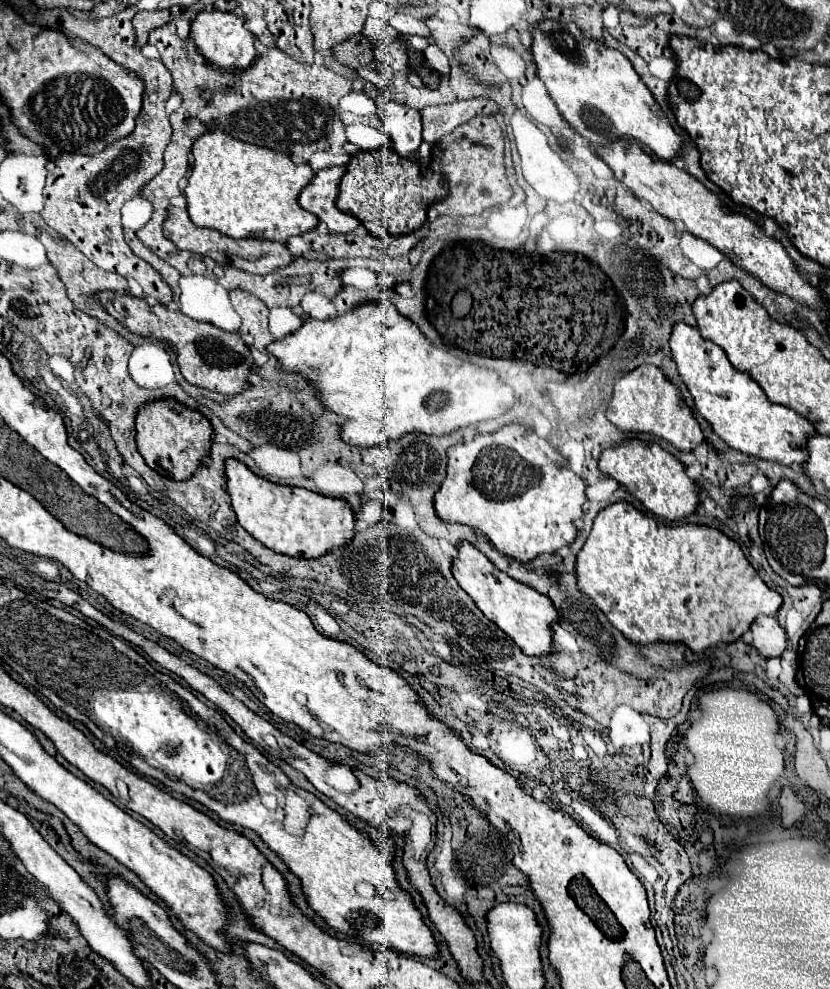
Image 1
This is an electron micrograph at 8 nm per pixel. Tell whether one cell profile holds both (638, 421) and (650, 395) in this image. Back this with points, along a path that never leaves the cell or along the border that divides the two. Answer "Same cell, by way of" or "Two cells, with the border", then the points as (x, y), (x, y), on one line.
Same cell, by way of (646, 410)

